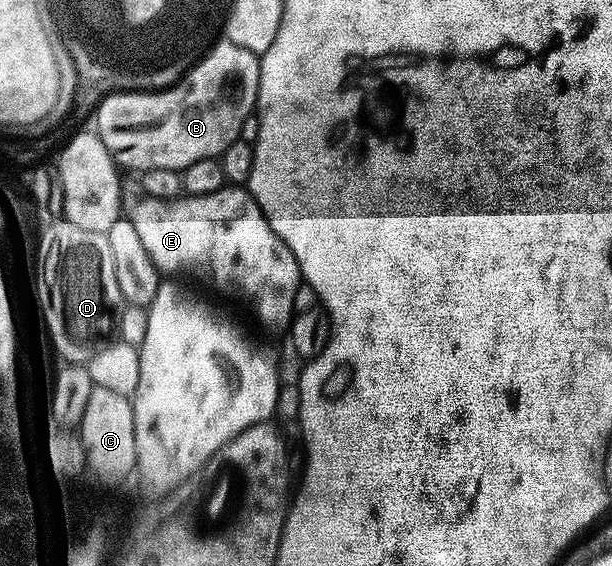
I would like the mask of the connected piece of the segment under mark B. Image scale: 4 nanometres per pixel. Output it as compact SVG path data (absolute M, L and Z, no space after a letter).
M231 43L214 47L209 52L206 52L204 56L185 73L183 79L177 81L177 83L170 88L162 88L160 91L116 91L102 98L95 109L95 113L97 113L95 132L97 136L101 138L101 142L107 147L107 151L112 155L113 160L117 162L118 166L125 168L126 165L129 169L141 169L140 171L148 171L151 169L175 169L184 171L188 165L195 163L199 159L207 159L208 157L220 158L226 147L230 145L231 142L240 138L244 120L247 119L249 114L254 112L257 104L257 88L259 87L260 74L261 62L258 54L247 51L238 45L232 45Z

